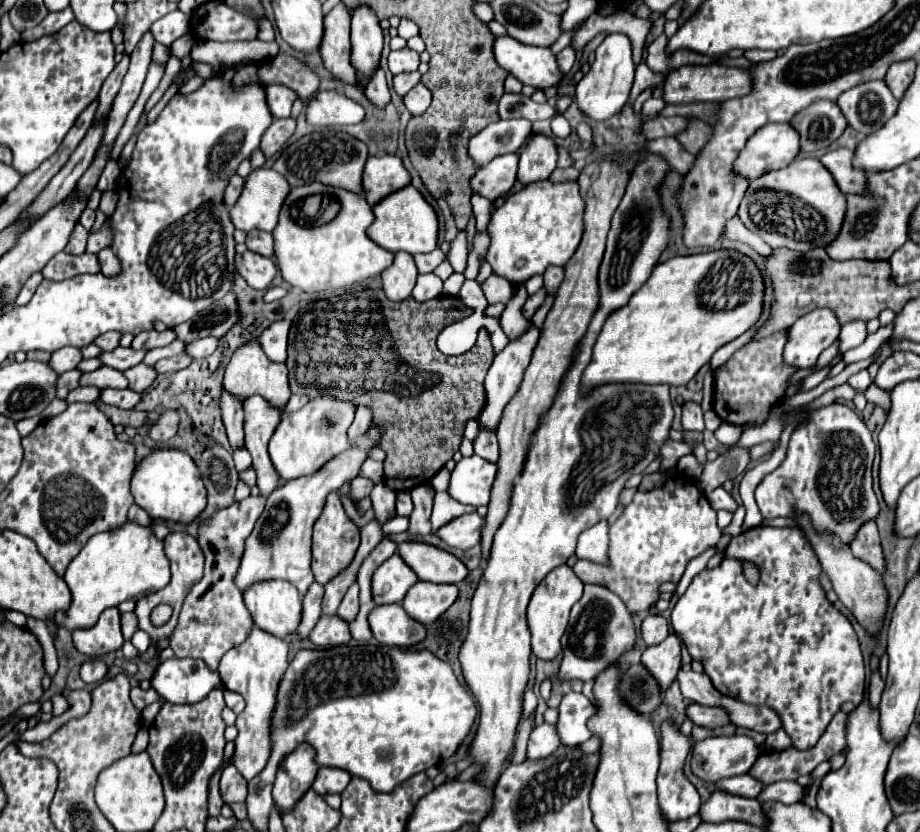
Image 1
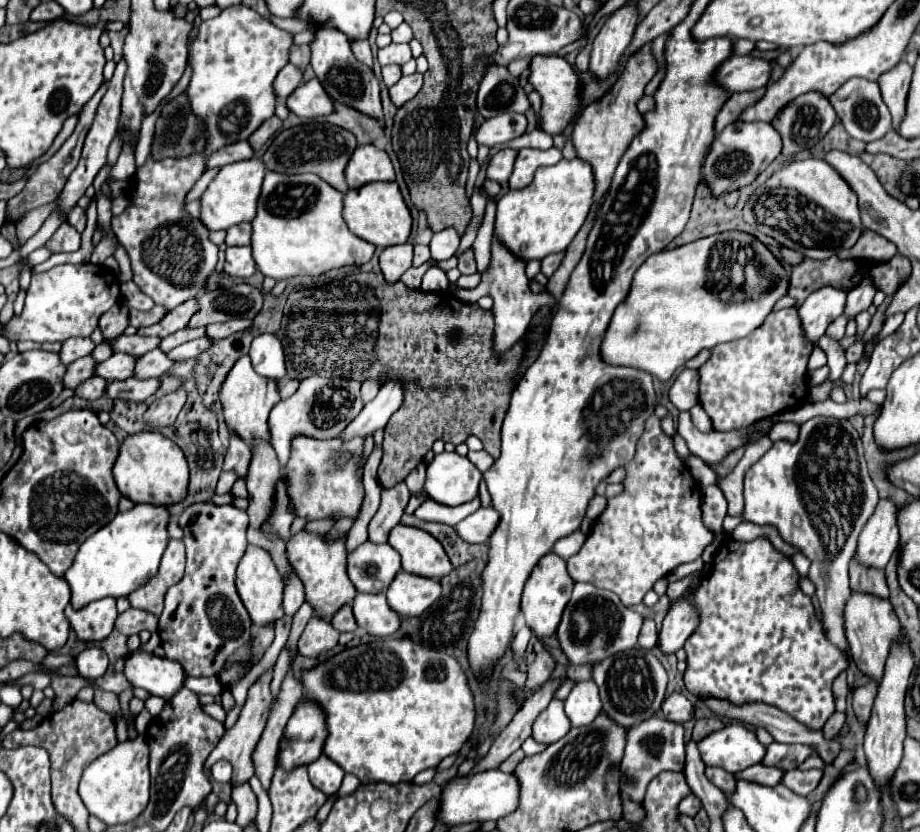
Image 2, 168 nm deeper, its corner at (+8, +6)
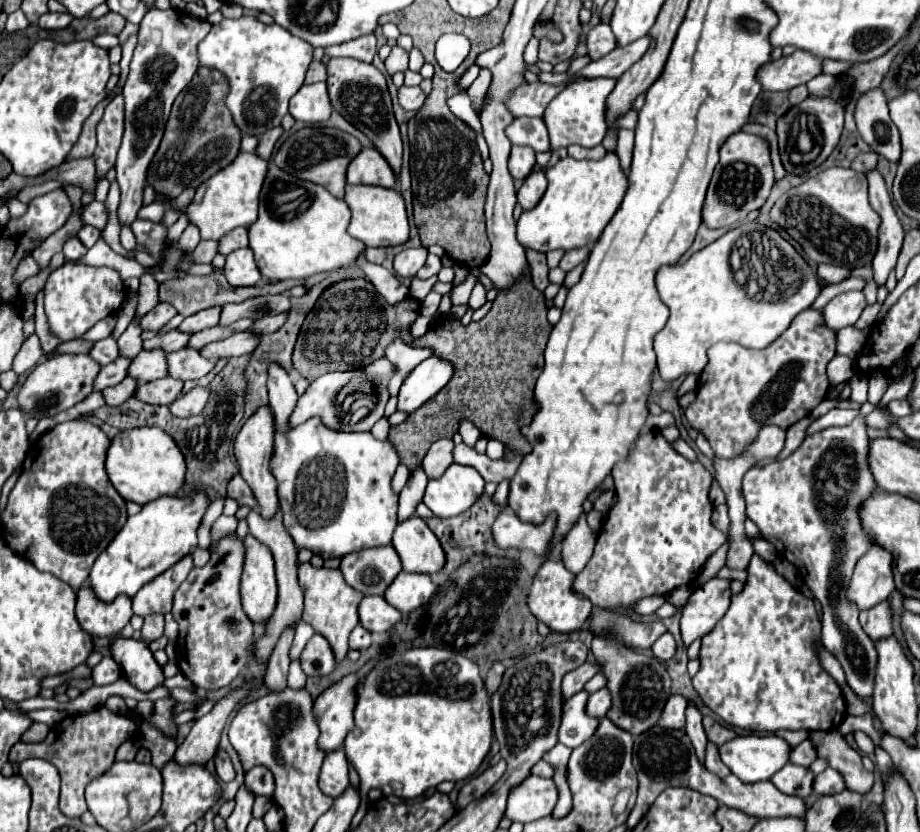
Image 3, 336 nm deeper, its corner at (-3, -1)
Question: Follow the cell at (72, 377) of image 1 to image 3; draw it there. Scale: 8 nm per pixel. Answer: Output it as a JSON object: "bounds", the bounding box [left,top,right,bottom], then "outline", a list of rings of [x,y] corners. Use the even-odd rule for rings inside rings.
{"bounds":[94,356,132,390],"outline":[[[120,356],[120,358],[114,360],[112,364],[102,366],[102,370],[100,370],[100,374],[98,374],[96,382],[94,382],[94,390],[104,390],[104,388],[108,388],[108,386],[120,384],[120,382],[126,378],[126,374],[128,374],[128,364],[130,364],[130,362],[132,362],[130,358]]]}

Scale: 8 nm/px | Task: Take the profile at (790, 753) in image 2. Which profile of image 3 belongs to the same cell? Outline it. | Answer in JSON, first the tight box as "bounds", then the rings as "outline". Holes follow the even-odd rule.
{"bounds":[790,740,816,768],"outline":[[[804,740],[790,754],[790,762],[798,764],[798,766],[804,766],[804,768],[808,768],[814,760],[816,760],[816,748],[814,748],[812,740]]]}

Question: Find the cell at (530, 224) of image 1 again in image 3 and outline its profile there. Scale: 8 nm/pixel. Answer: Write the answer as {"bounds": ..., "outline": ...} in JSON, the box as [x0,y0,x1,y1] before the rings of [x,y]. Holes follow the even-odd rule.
{"bounds":[518,152,628,252],"outline":[[[606,152],[600,160],[576,160],[562,158],[554,166],[546,168],[548,190],[534,210],[522,212],[518,224],[518,242],[538,252],[550,252],[556,248],[572,250],[582,246],[594,246],[604,226],[618,210],[626,190],[628,172],[622,170],[616,152]]]}

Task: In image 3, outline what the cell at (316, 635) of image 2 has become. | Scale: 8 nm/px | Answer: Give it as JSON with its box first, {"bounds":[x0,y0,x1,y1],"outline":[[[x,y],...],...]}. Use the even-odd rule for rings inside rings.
{"bounds":[300,634,336,676],"outline":[[[314,634],[306,648],[300,654],[300,666],[306,676],[328,676],[336,668],[336,660],[328,640],[320,634]]]}

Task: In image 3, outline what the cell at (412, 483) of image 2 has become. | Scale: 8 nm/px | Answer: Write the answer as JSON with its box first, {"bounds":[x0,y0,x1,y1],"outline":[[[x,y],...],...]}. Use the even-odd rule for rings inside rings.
{"bounds":[424,438,454,478],"outline":[[[442,438],[442,440],[436,440],[428,454],[424,456],[424,470],[428,474],[428,478],[438,478],[452,462],[452,450],[454,450],[454,442],[452,438]]]}

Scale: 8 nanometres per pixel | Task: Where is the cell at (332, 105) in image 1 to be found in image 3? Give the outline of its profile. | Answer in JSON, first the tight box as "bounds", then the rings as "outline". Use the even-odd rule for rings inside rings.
{"bounds":[290,82,332,122],"outline":[[[326,82],[304,84],[290,100],[290,114],[302,122],[324,122],[330,118],[332,106],[326,92]]]}

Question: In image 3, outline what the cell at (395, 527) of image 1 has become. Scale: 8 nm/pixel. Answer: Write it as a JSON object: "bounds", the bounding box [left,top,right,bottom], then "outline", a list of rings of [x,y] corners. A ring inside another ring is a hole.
{"bounds":[424,464,484,518],"outline":[[[452,464],[440,478],[428,482],[424,504],[438,518],[452,518],[468,510],[482,492],[484,480],[474,468]]]}

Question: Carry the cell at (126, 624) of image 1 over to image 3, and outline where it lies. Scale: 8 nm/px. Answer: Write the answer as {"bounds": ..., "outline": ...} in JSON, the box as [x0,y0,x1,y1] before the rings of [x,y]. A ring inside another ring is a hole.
{"bounds":[142,614,164,642],"outline":[[[160,614],[146,616],[144,618],[144,626],[142,626],[142,638],[144,638],[144,642],[158,640],[162,634],[164,634],[164,616],[160,616]]]}

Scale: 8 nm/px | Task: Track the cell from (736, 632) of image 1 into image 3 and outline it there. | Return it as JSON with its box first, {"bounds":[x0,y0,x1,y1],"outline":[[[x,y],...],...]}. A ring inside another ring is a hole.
{"bounds":[692,554,846,732],"outline":[[[758,554],[748,566],[748,582],[740,594],[732,596],[728,612],[702,638],[700,670],[692,678],[702,702],[716,712],[726,724],[734,724],[752,732],[788,730],[832,730],[846,718],[846,700],[834,678],[820,666],[814,652],[814,640],[820,640],[820,620],[812,598],[806,598],[790,586],[776,570]]]}

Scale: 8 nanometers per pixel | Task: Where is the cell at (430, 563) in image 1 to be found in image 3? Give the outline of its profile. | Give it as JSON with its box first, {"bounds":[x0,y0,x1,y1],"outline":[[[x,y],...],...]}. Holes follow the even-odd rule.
{"bounds":[392,516,444,574],"outline":[[[418,516],[396,526],[392,546],[400,556],[404,572],[434,574],[444,566],[444,550],[438,538]]]}

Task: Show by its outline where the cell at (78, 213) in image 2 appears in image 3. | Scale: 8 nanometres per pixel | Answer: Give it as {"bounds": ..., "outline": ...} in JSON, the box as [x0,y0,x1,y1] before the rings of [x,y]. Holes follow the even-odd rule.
{"bounds":[78,226,100,248],"outline":[[[82,226],[80,234],[78,234],[78,240],[86,246],[86,248],[92,248],[96,244],[96,240],[100,238],[100,230],[96,230],[94,226]]]}

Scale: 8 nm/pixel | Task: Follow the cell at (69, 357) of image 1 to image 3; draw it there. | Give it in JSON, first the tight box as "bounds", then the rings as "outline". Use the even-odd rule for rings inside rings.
{"bounds":[90,338,118,366],"outline":[[[104,338],[104,340],[98,340],[96,344],[94,344],[94,348],[92,348],[92,352],[90,352],[90,356],[100,364],[100,366],[106,366],[106,364],[110,364],[112,360],[116,360],[118,358],[118,344],[116,344],[116,340],[114,338]]]}

